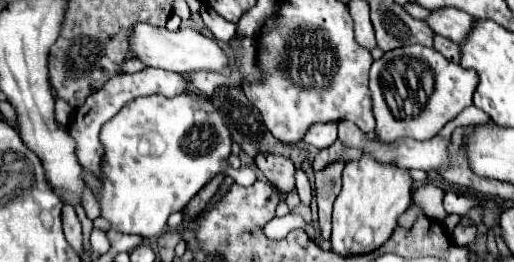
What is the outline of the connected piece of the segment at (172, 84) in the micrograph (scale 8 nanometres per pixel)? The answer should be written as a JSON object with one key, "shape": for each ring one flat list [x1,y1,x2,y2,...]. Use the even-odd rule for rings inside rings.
{"shape":[[146,67,144,71,138,71,138,73,120,73,112,79,108,79,108,83,98,89,94,95,90,95,86,99,86,103,82,107,76,109,74,117,72,117,72,123,68,125,68,131,70,135,76,139,78,143,78,159,80,159,80,165,90,171,92,175,100,177,98,171,102,167,102,143,100,143,100,129,104,123,108,123,128,101,136,99,136,97,142,97,142,95,166,95,166,97,174,97,174,95,180,95,182,91,186,91,188,87,188,79,180,73,172,73,172,71,164,71,164,69,154,69,154,67]]}

